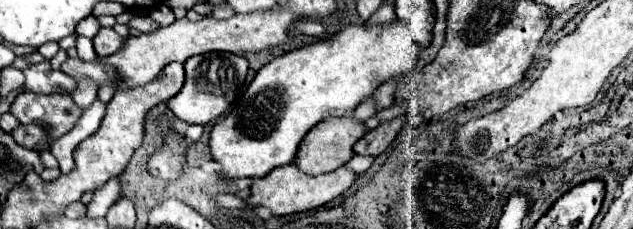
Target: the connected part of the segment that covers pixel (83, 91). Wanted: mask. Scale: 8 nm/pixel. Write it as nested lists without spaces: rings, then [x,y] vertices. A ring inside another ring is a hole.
[[[86,81],[84,85],[78,85],[78,91],[74,91],[72,97],[78,99],[78,107],[84,111],[96,101],[96,87],[90,85],[90,81]]]

